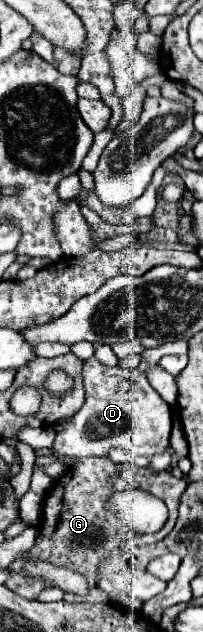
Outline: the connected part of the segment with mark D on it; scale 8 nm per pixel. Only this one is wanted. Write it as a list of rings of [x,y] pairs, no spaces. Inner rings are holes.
[[[94,356],[84,362],[82,370],[86,402],[72,418],[72,424],[56,434],[52,444],[54,456],[108,456],[112,448],[132,450],[140,456],[160,454],[170,444],[172,410],[162,396],[138,370],[122,370],[120,366],[102,366]]]

